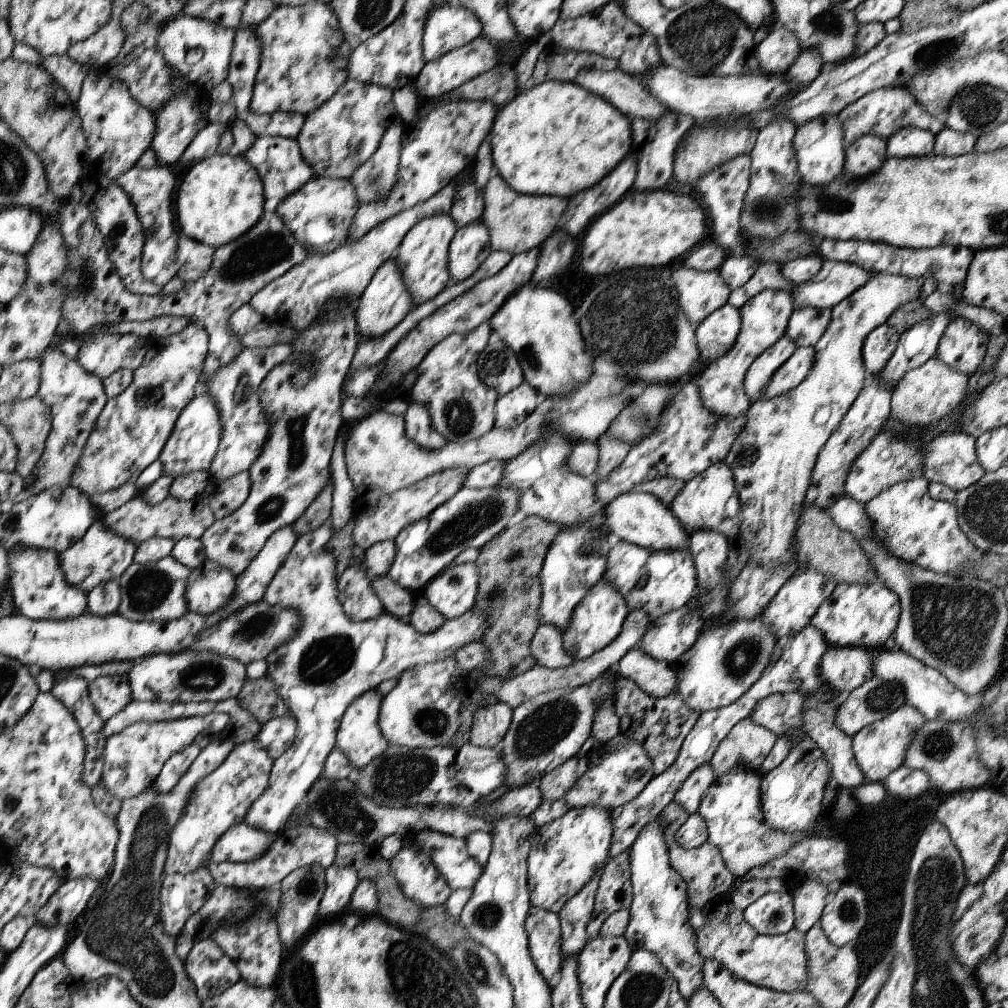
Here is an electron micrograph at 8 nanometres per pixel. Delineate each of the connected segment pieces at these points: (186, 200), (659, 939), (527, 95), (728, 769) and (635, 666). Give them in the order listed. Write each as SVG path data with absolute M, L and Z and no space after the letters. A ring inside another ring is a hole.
M214 155L190 166L178 189L179 228L184 235L209 247L229 245L244 237L264 217L265 185L244 157Z
M657 817L641 830L638 838L631 846L630 868L633 901L629 908L629 923L623 935L632 952L644 948L657 954L669 974L676 979L679 993L688 1001L703 986L703 964L705 963L705 958L701 957L697 949L695 930L689 923L689 890L687 884L680 874L672 868L668 858L668 848L664 843L664 828Z
M544 81L542 84L536 86L527 86L523 88L516 96L511 99L502 108L498 109L496 118L490 131L492 158L494 172L502 177L511 189L516 192L529 195L554 195L555 197L562 197L565 199L598 184L606 174L610 174L610 170L614 170L626 156L630 156L633 132L631 131L632 120L625 114L622 114L613 104L608 100L602 98L599 94L586 90L576 82L565 83L562 81Z
M750 716L742 719L724 738L710 759L711 767L718 777L726 773L759 773L761 764L779 739L771 730L756 724Z
M637 646L617 662L615 669L651 697L664 698L677 690L677 674L671 664L654 660Z

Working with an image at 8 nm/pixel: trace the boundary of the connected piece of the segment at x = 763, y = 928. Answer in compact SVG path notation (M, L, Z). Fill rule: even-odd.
M768 893L743 912L746 922L761 935L781 935L793 929L793 898L790 893Z

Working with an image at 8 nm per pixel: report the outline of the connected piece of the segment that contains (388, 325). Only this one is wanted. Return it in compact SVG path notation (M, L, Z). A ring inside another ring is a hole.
M388 259L378 267L376 276L356 302L355 318L357 319L357 330L366 339L378 338L396 325L399 325L414 306L410 291L406 288L401 267L397 265L397 259Z

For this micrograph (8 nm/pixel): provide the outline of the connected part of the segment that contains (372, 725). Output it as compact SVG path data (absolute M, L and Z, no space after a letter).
M370 689L346 709L345 716L342 718L341 726L337 732L336 746L346 754L348 760L360 770L382 754L388 747L388 742L382 734L379 725L379 710L381 707L383 694L376 689Z

